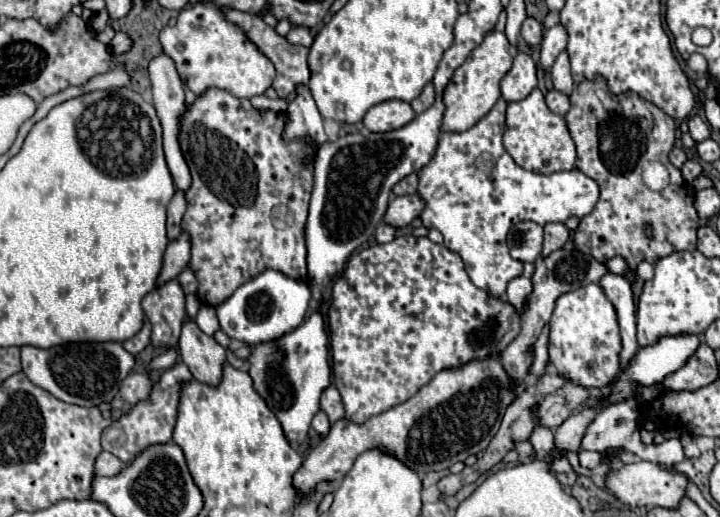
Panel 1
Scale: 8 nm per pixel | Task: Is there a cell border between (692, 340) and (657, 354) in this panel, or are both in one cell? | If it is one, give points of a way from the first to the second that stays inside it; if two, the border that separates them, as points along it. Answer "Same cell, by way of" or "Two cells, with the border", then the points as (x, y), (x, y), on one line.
Same cell, by way of (674, 352)

